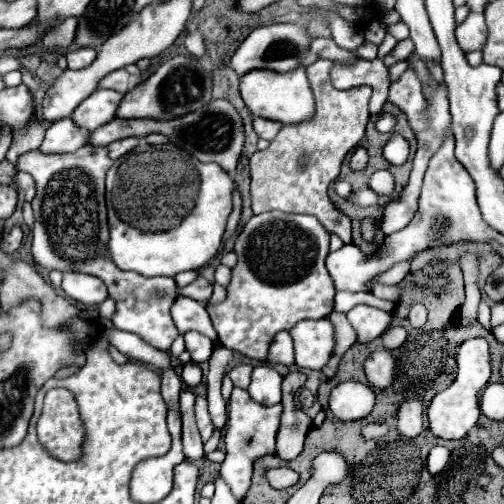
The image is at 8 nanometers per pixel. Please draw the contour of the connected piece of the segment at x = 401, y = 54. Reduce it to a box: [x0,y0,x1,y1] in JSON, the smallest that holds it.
[391,38,414,61]

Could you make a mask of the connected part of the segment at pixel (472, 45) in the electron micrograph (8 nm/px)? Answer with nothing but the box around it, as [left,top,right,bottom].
[456,13,486,51]

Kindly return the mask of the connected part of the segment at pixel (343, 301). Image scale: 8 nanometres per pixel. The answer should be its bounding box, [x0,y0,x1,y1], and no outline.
[334,291,395,313]

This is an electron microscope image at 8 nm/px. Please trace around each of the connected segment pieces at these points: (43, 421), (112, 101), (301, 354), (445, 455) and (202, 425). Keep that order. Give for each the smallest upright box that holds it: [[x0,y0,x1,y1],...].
[[36,391,84,461],[72,89,122,131],[290,319,334,371],[428,447,452,475],[196,397,214,443]]

